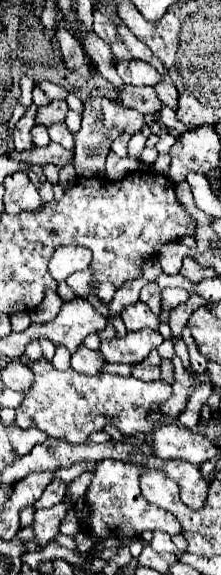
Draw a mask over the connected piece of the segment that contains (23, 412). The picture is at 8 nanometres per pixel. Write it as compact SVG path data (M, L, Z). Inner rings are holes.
M44 356L30 360L28 368L34 374L34 382L30 390L24 392L22 404L16 408L16 426L38 428L48 436L68 442L86 442L92 432L100 432L106 426L118 428L122 434L150 434L164 418L162 412L152 410L152 406L160 406L172 394L172 386L164 380L144 382L132 376L124 378L108 372L84 376L72 368L60 372Z

